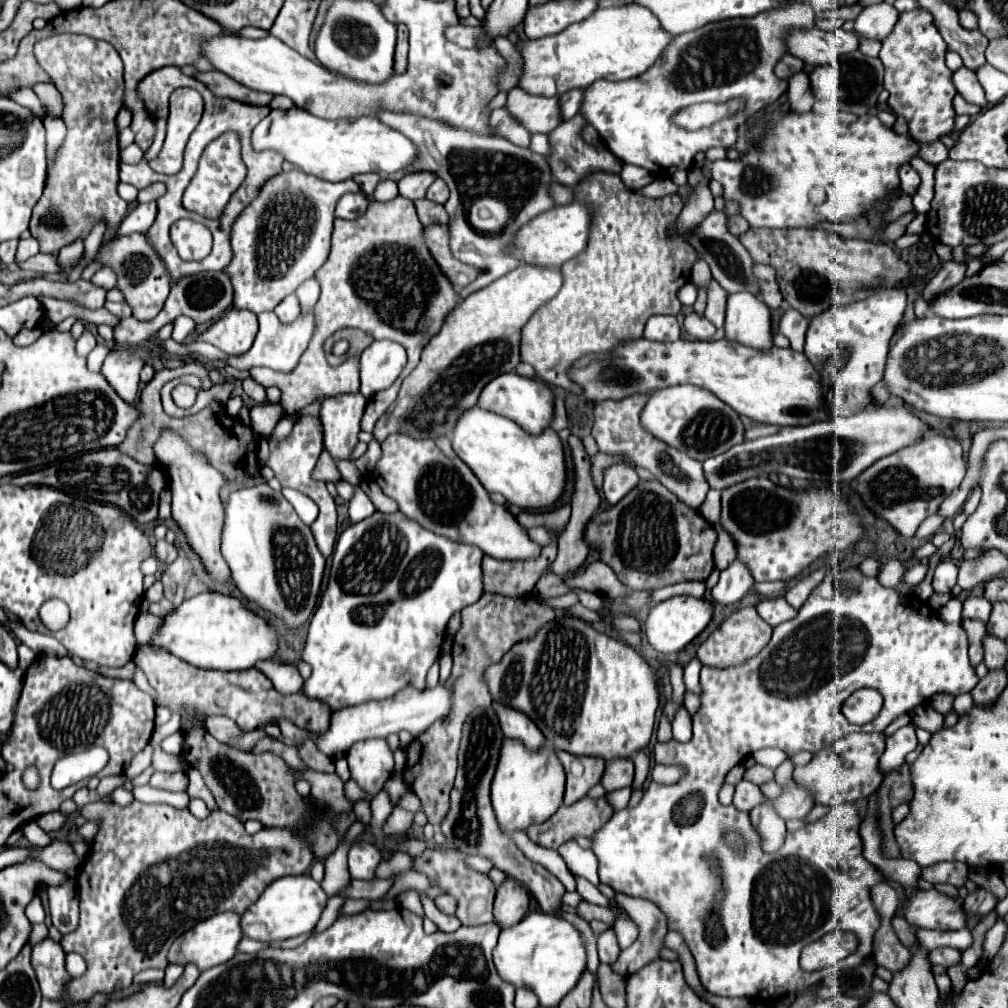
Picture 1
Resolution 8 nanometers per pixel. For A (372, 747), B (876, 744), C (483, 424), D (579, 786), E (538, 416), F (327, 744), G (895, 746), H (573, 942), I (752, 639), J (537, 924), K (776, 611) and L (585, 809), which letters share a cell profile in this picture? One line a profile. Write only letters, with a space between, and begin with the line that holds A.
A
B
C
D
E
F
G
H J
I
K
L

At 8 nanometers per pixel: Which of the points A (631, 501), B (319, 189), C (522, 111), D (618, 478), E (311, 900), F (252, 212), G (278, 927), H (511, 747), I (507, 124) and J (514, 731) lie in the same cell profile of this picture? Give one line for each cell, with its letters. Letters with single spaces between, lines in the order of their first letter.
A
B F
C
D
E G
H
I
J

